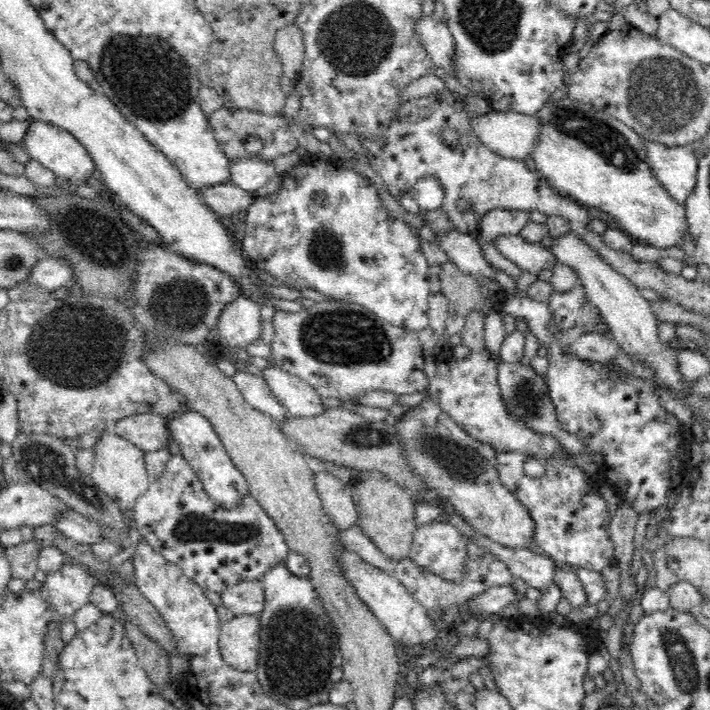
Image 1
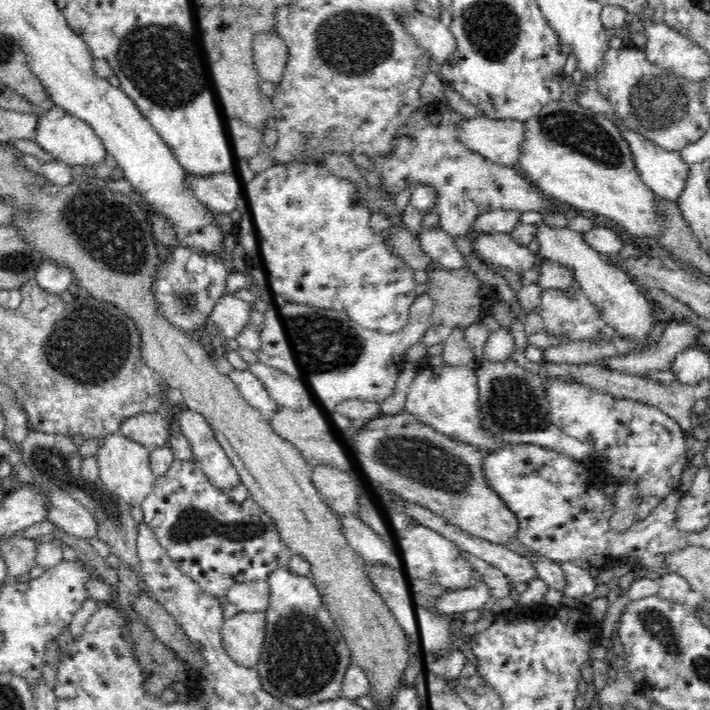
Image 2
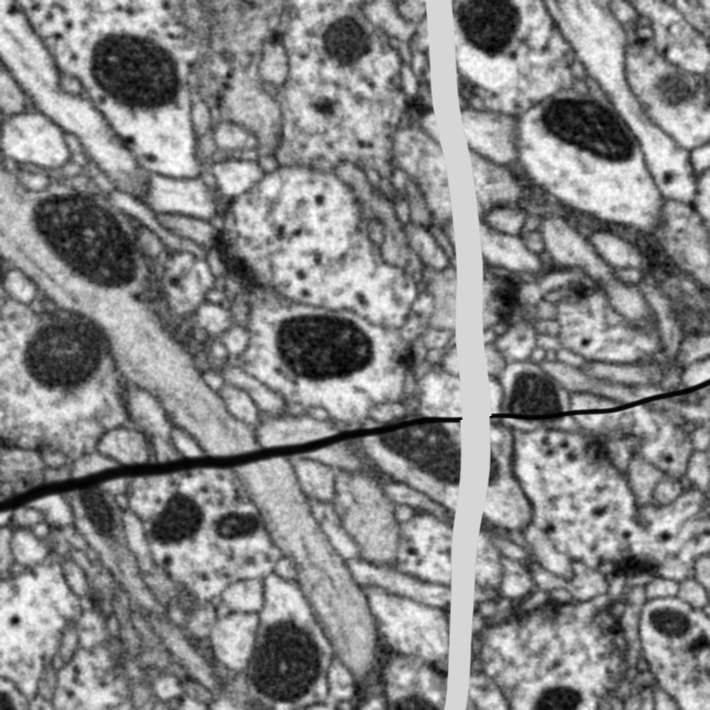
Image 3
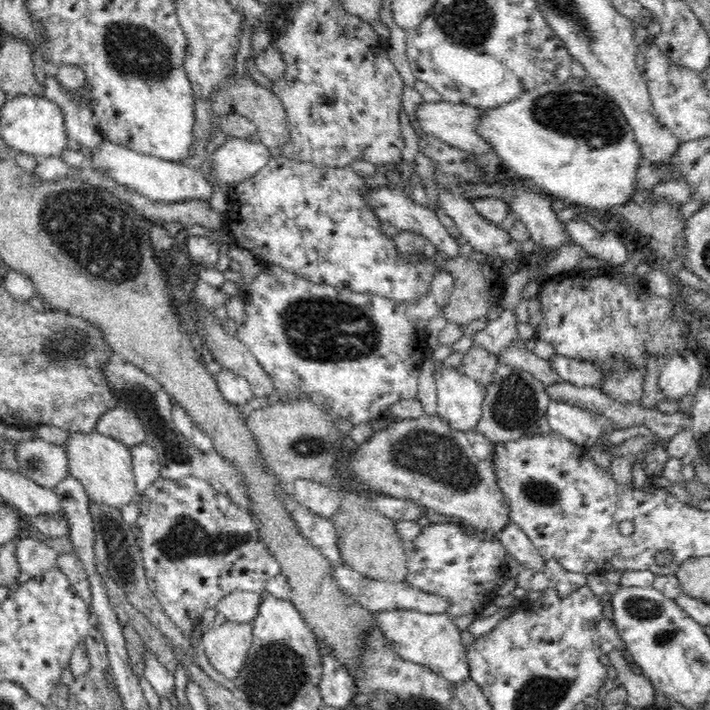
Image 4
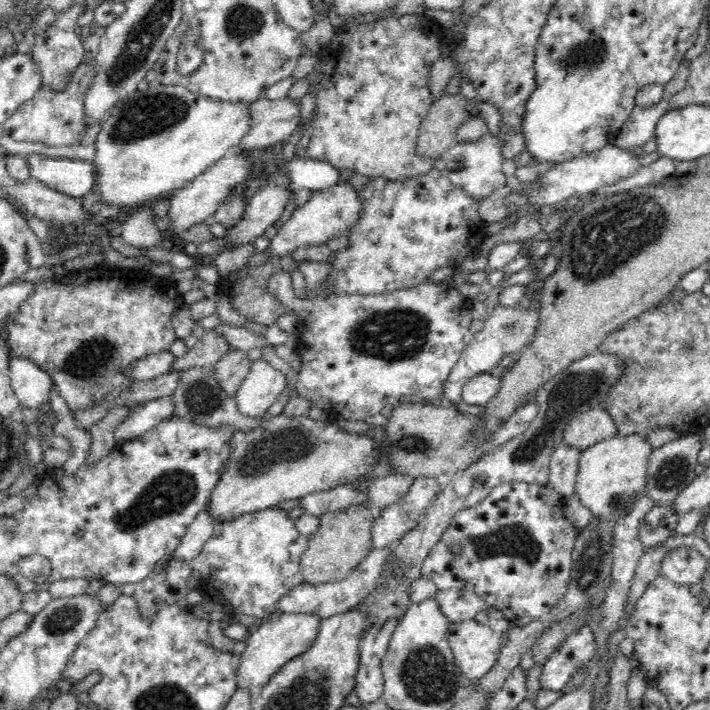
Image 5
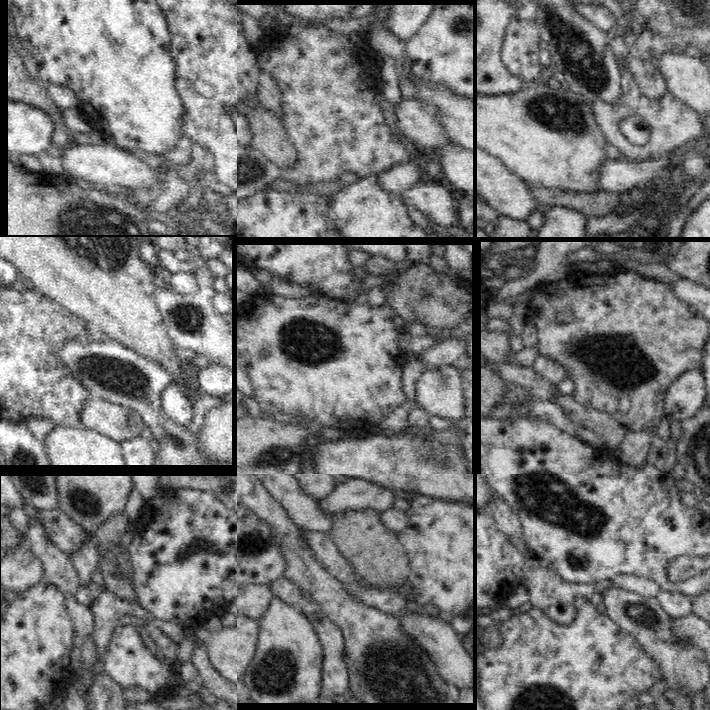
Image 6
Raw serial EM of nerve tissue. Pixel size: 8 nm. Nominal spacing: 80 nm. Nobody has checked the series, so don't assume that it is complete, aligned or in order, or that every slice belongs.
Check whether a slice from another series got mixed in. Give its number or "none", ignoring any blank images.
none

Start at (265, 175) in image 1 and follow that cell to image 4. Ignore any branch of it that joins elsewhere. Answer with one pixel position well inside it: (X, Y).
(237, 160)

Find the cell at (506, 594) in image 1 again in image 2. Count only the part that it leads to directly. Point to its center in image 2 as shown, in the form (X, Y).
(464, 600)

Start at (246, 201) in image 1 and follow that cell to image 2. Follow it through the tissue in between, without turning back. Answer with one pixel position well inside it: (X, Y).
(222, 193)

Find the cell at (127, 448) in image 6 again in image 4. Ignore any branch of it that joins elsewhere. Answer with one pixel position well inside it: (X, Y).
(146, 462)

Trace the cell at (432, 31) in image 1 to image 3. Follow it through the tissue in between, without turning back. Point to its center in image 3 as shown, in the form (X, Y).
(382, 12)

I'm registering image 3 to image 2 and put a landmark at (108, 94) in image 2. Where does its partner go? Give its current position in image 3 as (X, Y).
(83, 104)

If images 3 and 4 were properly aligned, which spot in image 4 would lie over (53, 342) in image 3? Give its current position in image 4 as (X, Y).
(57, 336)

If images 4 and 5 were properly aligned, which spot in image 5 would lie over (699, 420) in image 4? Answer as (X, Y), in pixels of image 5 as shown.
(7, 417)

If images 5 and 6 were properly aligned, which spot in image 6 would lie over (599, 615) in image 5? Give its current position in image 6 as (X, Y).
(111, 617)

